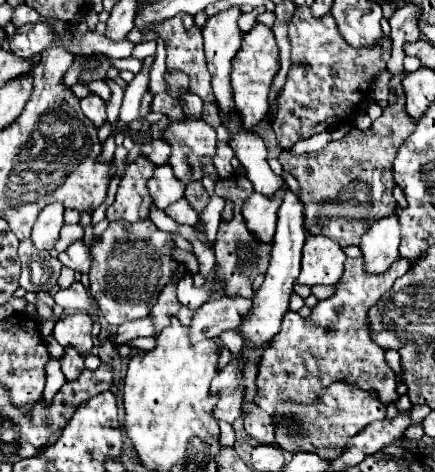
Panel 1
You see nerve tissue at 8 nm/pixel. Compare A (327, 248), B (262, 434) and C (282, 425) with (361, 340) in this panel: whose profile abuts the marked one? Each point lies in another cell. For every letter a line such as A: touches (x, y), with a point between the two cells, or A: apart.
A: touches (342, 272)
B: touches (262, 409)
C: touches (298, 403)

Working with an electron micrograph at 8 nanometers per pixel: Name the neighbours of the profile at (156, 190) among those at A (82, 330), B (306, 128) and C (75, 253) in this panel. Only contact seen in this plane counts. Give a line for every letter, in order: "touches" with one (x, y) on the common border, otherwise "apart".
A: apart
B: apart
C: apart

